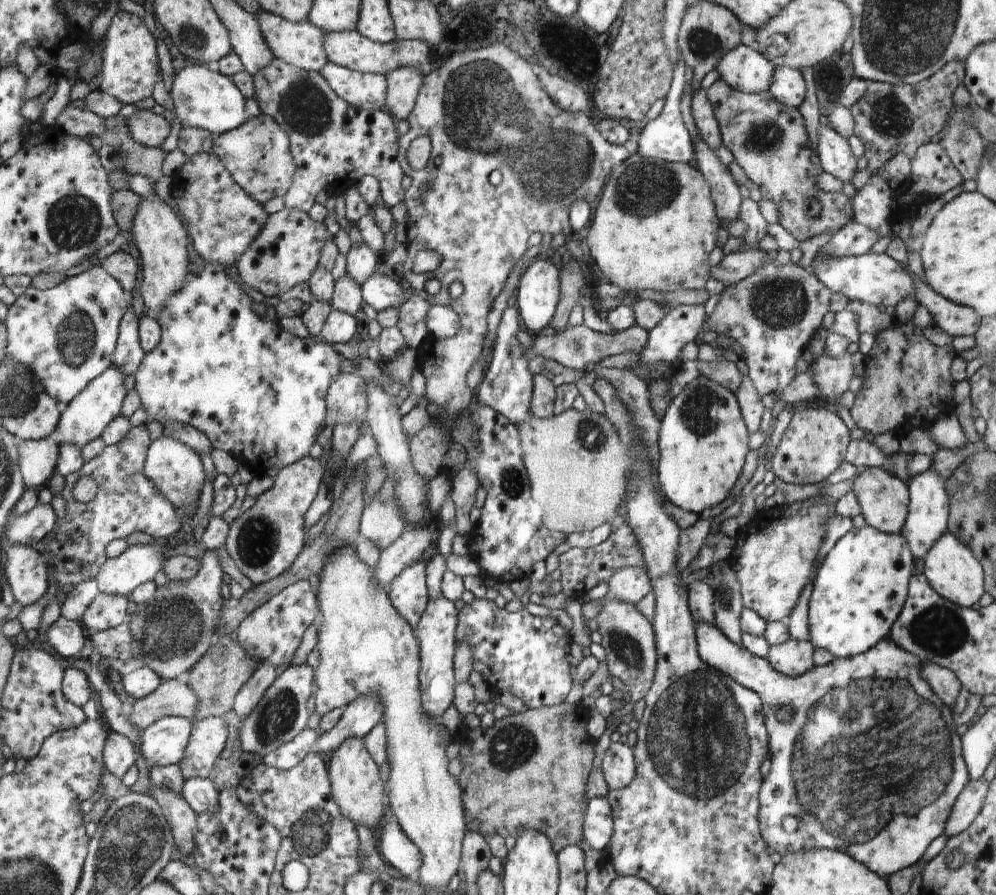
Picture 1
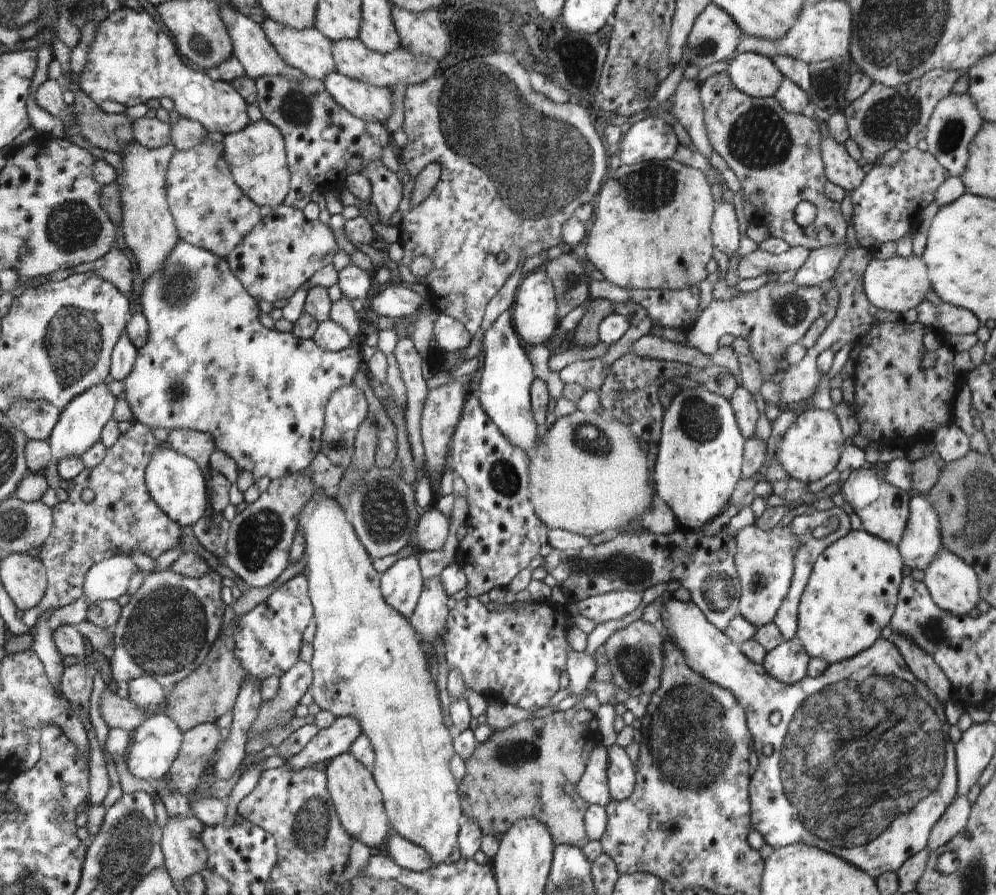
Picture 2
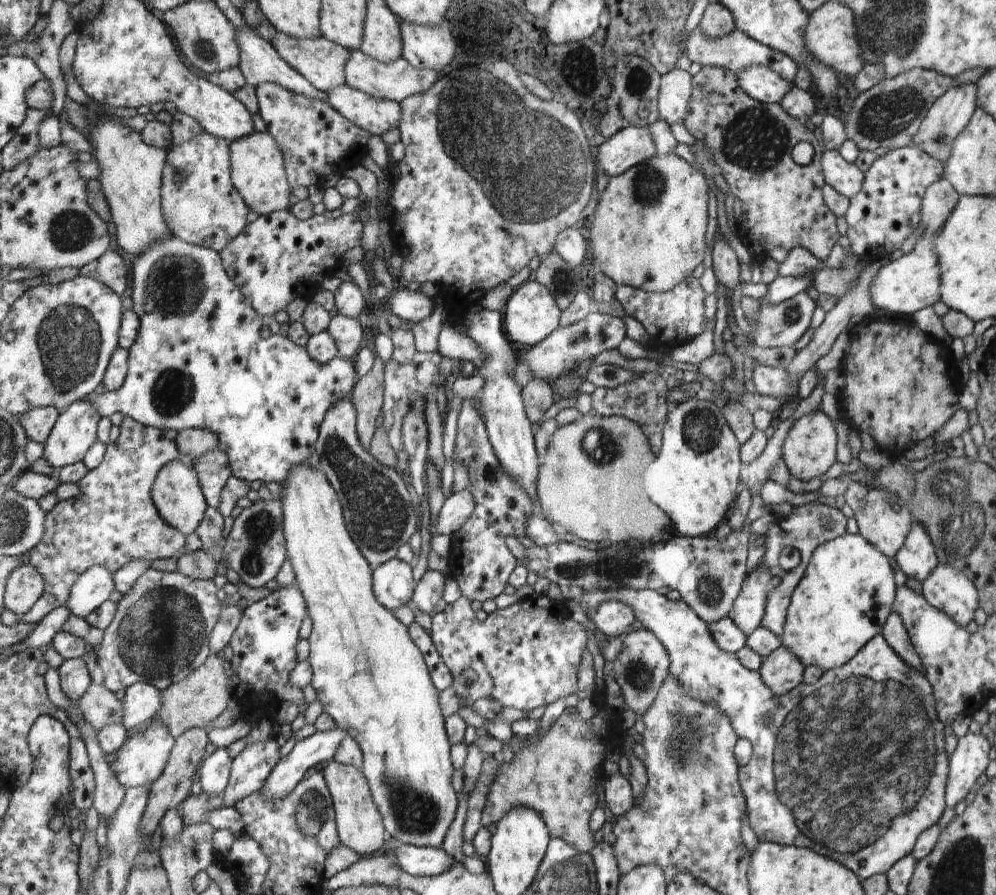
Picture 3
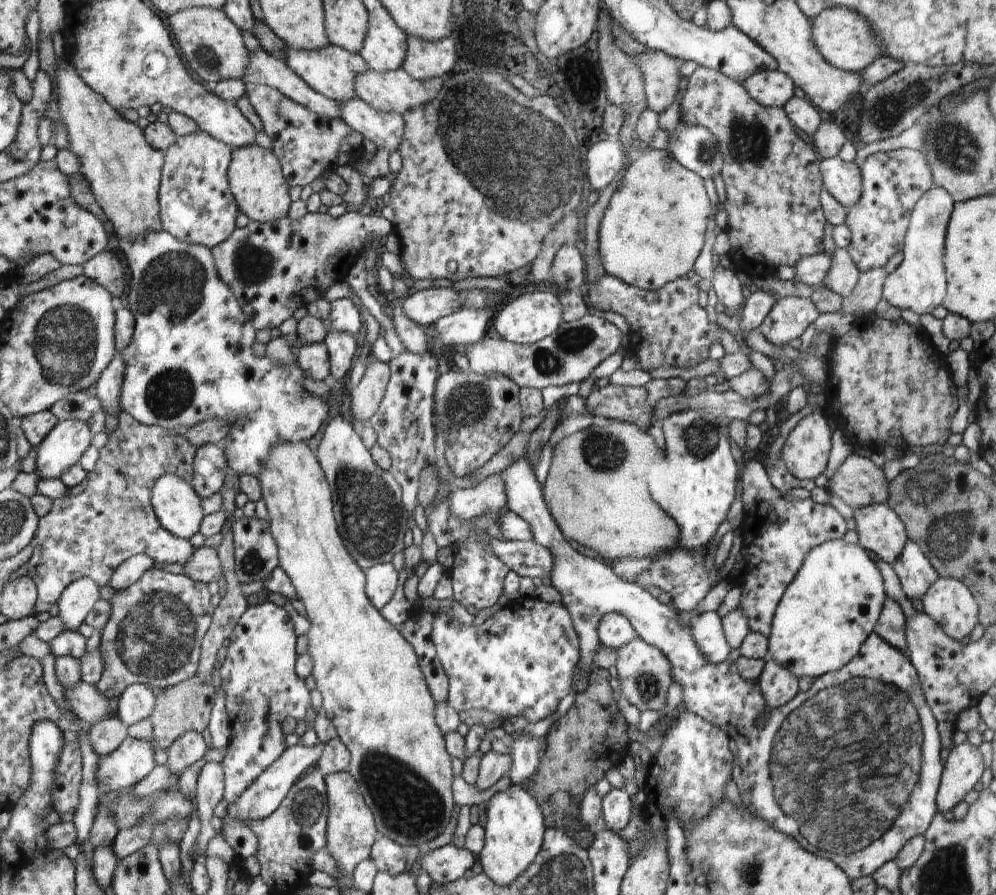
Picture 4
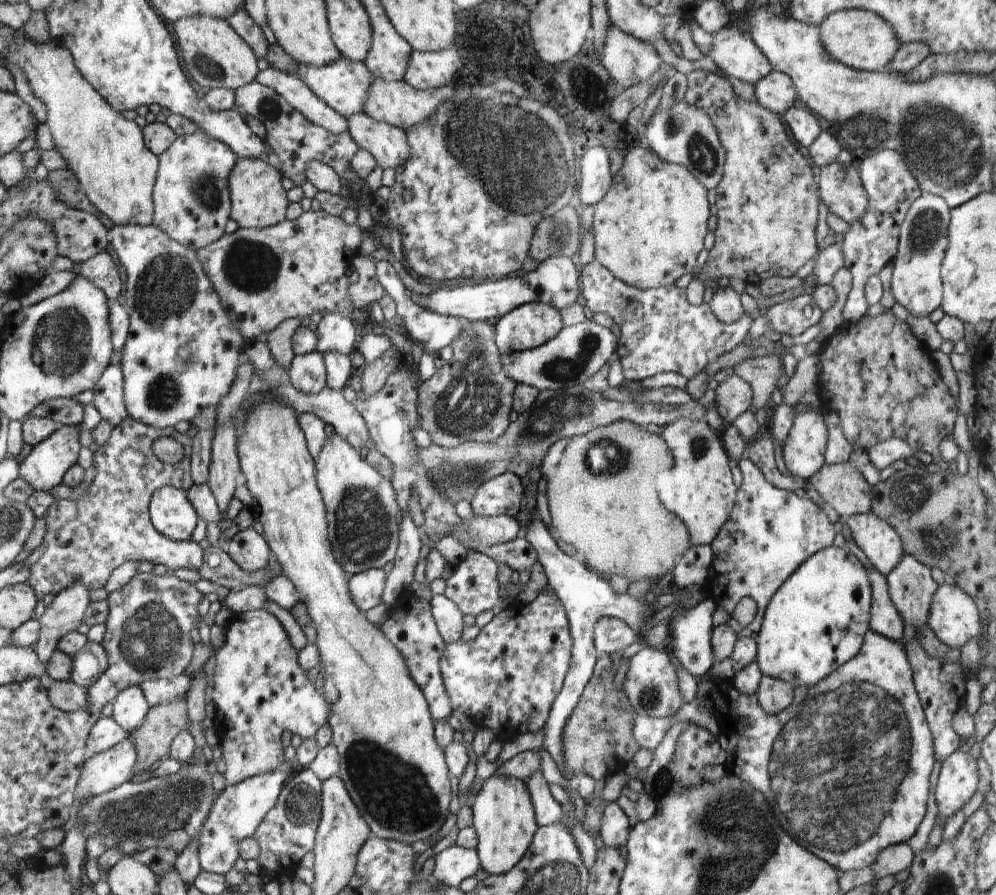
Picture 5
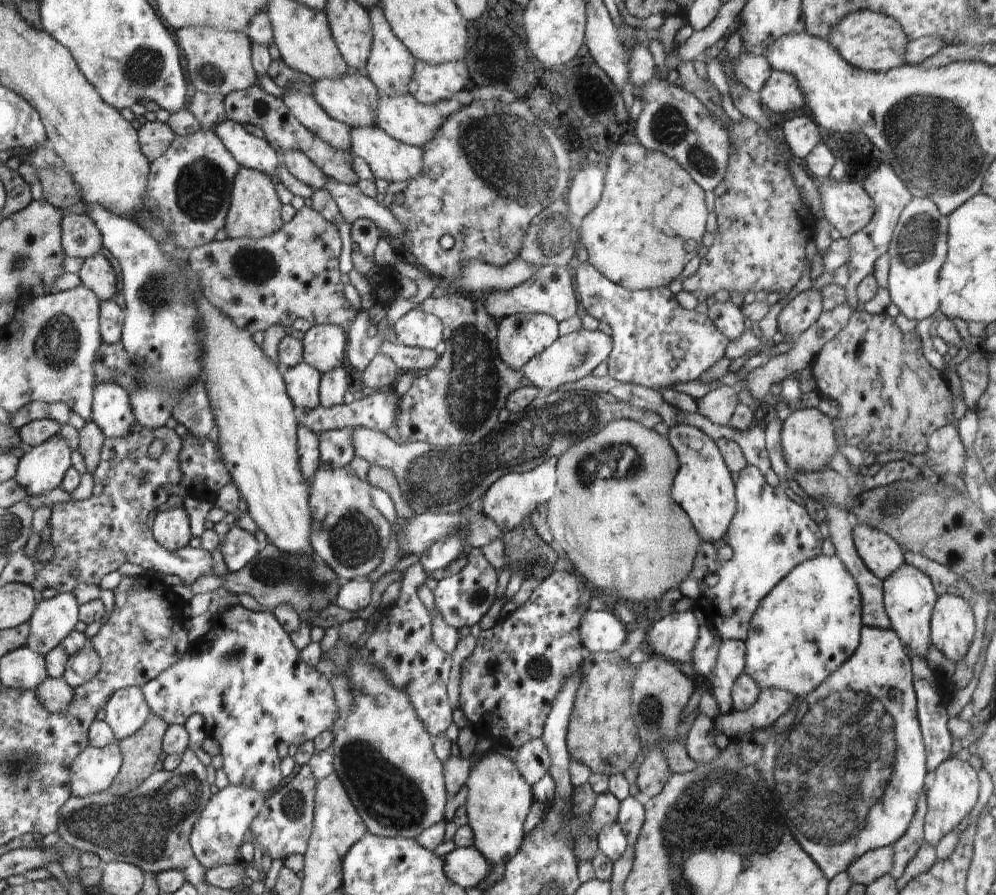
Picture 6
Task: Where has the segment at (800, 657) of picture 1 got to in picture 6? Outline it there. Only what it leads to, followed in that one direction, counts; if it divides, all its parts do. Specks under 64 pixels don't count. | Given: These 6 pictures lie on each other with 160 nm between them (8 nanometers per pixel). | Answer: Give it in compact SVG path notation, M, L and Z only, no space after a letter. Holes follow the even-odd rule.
M760 689L754 706L714 718L715 728L730 738L750 731L766 731L767 727L772 727L782 714L790 710L797 699L795 694L782 689Z

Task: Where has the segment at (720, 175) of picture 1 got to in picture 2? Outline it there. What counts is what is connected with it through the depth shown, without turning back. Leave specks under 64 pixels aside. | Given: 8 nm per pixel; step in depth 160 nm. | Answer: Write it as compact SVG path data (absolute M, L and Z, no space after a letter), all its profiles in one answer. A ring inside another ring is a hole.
M721 199L715 204L713 219L711 222L713 245L720 252L724 252L728 258L732 258L738 252L740 234L738 233L738 219L733 206Z

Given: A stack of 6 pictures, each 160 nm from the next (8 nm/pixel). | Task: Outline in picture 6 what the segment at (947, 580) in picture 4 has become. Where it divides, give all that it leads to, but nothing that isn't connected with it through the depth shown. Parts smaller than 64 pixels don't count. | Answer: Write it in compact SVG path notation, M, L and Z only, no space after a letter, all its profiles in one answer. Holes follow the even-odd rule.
M940 595L931 614L931 642L952 662L962 661L975 635L973 608L956 595Z

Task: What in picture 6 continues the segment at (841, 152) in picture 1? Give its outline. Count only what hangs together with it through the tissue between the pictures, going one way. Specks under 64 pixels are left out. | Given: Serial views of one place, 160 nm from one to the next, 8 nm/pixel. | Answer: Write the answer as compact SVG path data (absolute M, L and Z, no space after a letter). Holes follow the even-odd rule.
M830 176L818 187L823 218L840 236L848 238L861 231L875 213L874 201L858 182L835 181Z

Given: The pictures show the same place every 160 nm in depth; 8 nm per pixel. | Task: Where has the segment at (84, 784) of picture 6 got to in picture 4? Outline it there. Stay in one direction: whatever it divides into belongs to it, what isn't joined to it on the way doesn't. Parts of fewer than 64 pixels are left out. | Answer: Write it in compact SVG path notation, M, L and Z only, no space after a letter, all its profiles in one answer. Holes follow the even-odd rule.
M127 736L116 750L100 757L97 770L99 792L127 791L144 780L154 768L152 742Z

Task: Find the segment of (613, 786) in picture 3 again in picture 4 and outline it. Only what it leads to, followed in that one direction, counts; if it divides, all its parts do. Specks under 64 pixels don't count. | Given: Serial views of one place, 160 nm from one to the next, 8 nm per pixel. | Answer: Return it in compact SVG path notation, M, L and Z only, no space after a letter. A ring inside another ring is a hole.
M612 787L612 790L601 798L601 810L606 828L615 833L626 828L632 818L631 800L624 788Z

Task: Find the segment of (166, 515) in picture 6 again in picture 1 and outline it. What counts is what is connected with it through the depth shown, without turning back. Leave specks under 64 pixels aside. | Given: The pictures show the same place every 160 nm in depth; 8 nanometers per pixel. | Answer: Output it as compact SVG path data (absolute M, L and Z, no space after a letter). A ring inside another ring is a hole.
M162 435L160 438L152 441L149 446L148 456L145 459L144 473L153 480L158 482L158 490L165 496L176 508L184 508L186 511L192 511L199 501L198 496L204 486L204 470L200 456L194 449L187 447L183 442Z

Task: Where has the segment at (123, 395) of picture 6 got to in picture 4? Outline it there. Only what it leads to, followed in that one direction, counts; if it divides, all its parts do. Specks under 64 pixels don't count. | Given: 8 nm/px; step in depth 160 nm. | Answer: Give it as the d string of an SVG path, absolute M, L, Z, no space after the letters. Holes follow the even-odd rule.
M118 353L110 362L105 372L101 374L96 384L96 392L101 408L106 413L117 415L121 410L121 390L125 377L125 362L123 355Z

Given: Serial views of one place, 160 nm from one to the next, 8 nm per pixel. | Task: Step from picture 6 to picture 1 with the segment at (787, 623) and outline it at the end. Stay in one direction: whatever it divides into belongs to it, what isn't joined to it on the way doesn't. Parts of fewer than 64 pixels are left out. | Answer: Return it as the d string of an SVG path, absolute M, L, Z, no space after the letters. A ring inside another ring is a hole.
M870 525L852 527L828 552L813 576L809 600L809 641L815 649L824 649L835 658L853 657L874 648L882 639L889 638L890 629L905 603L914 557L908 542L901 535L886 534Z

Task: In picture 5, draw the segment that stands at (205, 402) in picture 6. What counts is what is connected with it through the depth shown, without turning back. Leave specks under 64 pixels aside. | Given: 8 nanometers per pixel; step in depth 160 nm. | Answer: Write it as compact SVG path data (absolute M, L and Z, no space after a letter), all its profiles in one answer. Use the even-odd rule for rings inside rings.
M214 407L202 409L190 424L196 424L197 433L193 437L193 454L191 456L192 477L197 485L208 482L214 433L216 433L217 409Z

